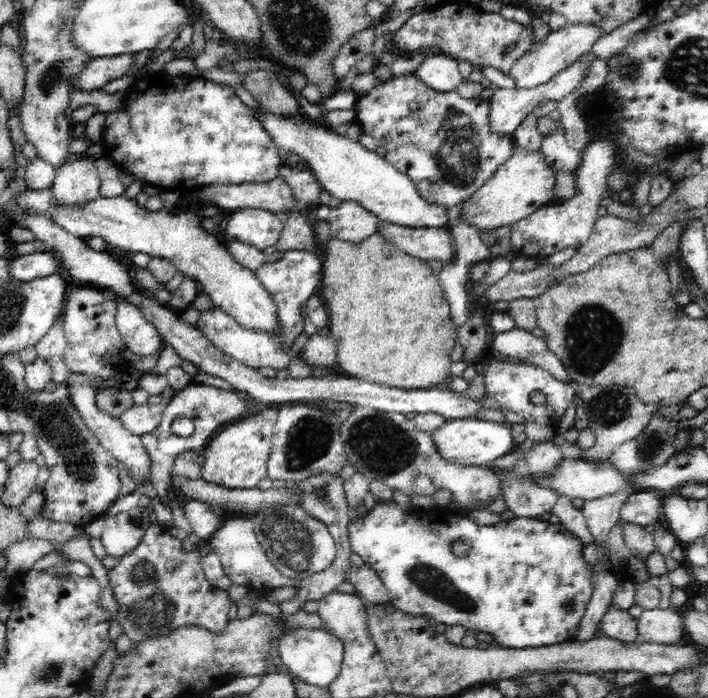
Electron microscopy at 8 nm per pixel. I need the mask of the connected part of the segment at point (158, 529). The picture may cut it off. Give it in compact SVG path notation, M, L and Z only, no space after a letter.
M151 524L146 528L144 532L144 537L141 539L140 544L132 550L131 554L126 554L118 559L118 564L114 566L111 570L108 570L109 585L112 586L113 597L118 601L118 617L120 617L120 625L122 625L124 633L126 633L127 638L129 638L130 644L140 644L144 640L149 638L162 638L162 636L167 635L169 632L175 631L183 626L196 626L202 627L212 631L212 633L220 634L222 629L228 624L228 610L232 606L230 601L230 596L226 590L221 590L220 588L215 588L206 579L205 573L202 569L202 561L205 561L212 557L212 551L208 546L207 542L202 542L200 548L193 548L192 551L186 550L187 542L182 542L171 536L169 528L166 528L160 524Z

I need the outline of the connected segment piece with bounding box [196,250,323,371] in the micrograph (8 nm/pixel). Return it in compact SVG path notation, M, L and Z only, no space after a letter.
M288 250L284 253L282 258L276 260L275 262L269 262L262 264L258 270L256 270L255 275L258 277L260 284L272 295L272 299L276 302L277 315L280 319L280 326L274 334L269 332L264 332L263 330L248 330L243 326L240 326L230 315L225 314L222 310L213 306L208 311L202 311L200 318L196 326L200 331L204 333L204 336L212 341L216 347L220 348L224 354L229 357L235 358L242 364L249 366L250 368L257 369L262 367L274 368L274 370L282 370L282 368L288 368L291 358L291 350L293 341L300 333L303 331L302 324L302 304L308 302L308 298L314 295L314 290L316 286L320 284L322 280L322 267L323 259L310 251L304 250Z

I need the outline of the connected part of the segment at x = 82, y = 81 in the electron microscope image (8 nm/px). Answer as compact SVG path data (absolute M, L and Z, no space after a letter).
M136 53L124 54L122 56L114 56L108 58L93 59L82 73L77 75L77 87L82 92L92 92L102 87L115 79L127 75L136 60Z

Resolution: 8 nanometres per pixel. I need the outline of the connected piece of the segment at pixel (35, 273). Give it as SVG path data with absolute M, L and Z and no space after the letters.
M48 250L16 256L10 264L10 277L16 281L28 282L59 271L61 271L61 264L58 257Z

